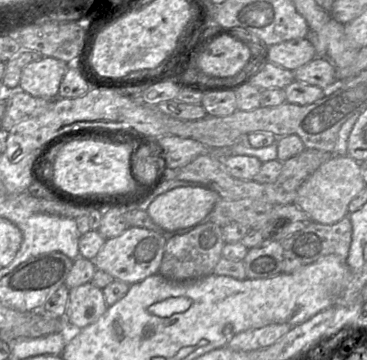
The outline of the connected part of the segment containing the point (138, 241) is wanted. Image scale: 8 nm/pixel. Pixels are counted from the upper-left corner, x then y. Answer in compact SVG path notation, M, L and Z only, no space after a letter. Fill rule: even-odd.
M129 226L119 236L106 239L93 262L96 269L103 270L115 279L131 285L159 273L166 242L164 236L153 230Z

